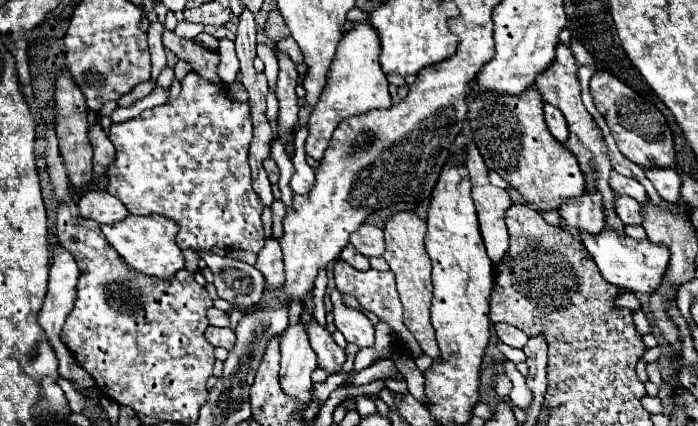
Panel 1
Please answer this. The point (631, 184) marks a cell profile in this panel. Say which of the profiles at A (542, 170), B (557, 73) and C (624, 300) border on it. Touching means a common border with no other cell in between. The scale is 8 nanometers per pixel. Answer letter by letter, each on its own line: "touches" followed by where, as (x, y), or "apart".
A: apart
B: touches (610, 184)
C: apart

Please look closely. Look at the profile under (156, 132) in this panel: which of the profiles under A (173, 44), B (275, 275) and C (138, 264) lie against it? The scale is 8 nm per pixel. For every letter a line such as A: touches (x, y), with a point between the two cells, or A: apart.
A: touches (207, 79)
B: touches (262, 246)
C: touches (164, 217)

